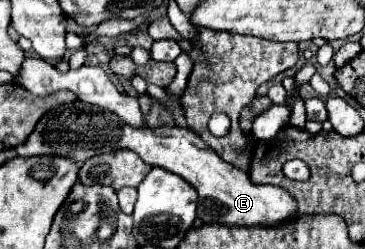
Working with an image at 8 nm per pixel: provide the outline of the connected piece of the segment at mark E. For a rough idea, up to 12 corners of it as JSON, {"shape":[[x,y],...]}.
{"shape":[[85,103],[47,111],[17,155],[85,163],[135,151],[189,181],[197,217],[281,225],[299,215],[181,127],[129,129]]}

